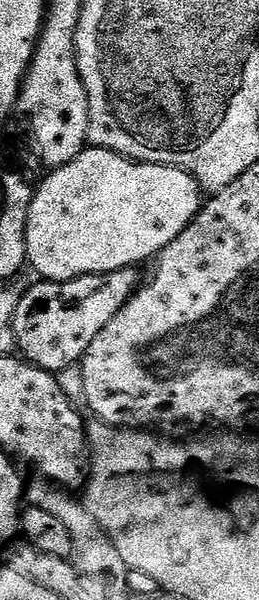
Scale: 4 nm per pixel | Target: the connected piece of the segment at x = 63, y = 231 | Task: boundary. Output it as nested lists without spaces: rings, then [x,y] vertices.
[[[85,148],[69,164],[54,167],[51,174],[40,181],[33,200],[33,208],[29,208],[29,224],[27,225],[27,260],[30,269],[39,273],[40,279],[49,282],[68,282],[74,278],[80,278],[86,274],[108,274],[118,270],[129,270],[138,267],[138,262],[154,259],[165,247],[181,232],[200,212],[205,201],[204,191],[199,181],[187,170],[179,170],[176,166],[158,166],[152,162],[136,162],[130,158],[124,158],[122,154],[114,154],[112,150],[100,150],[98,148]]]

